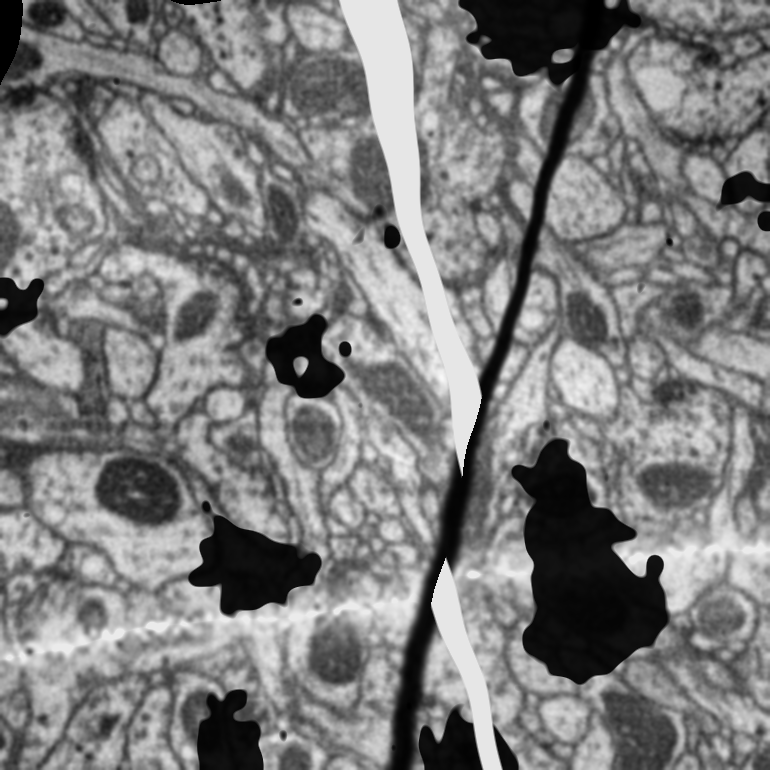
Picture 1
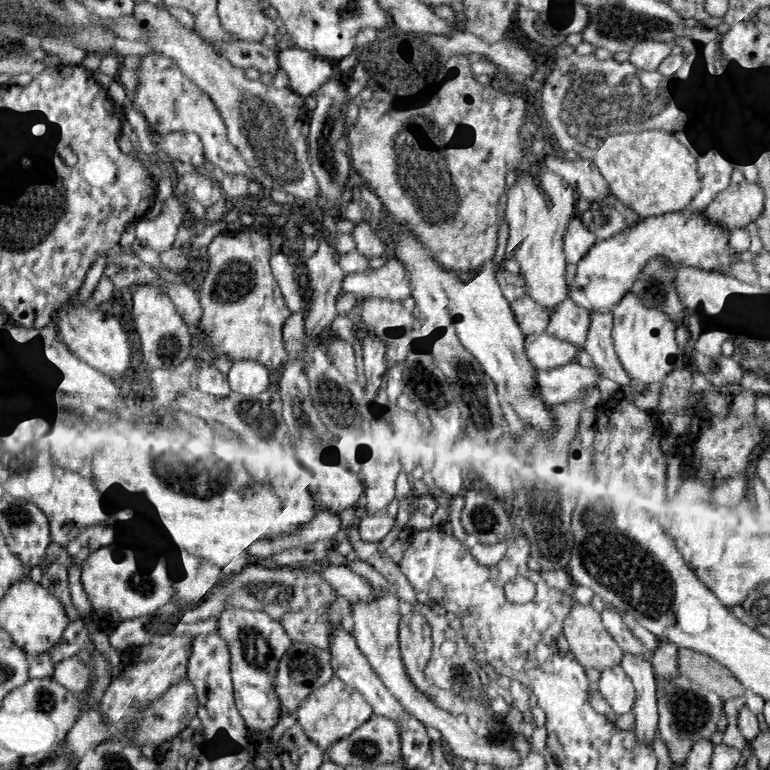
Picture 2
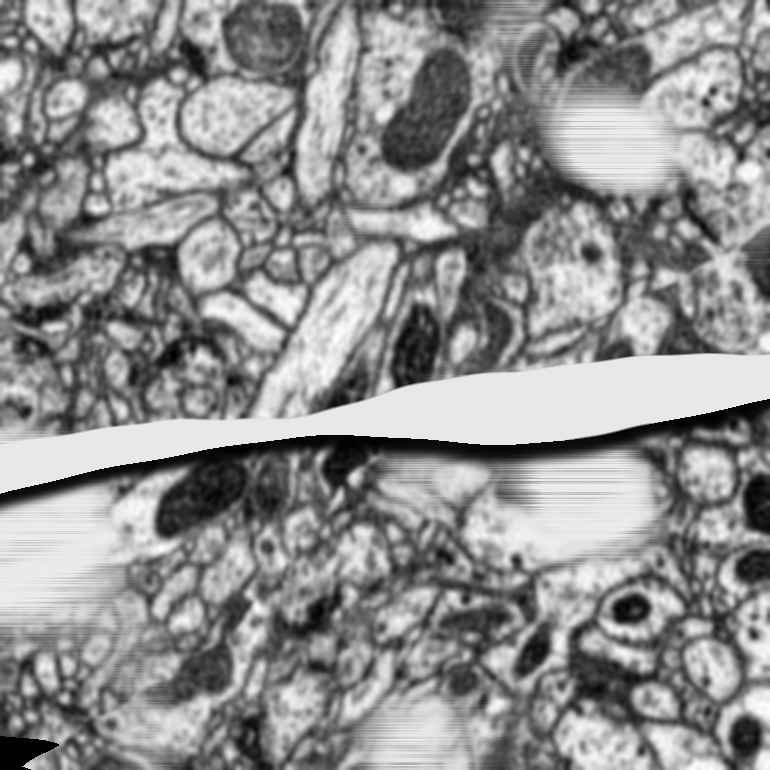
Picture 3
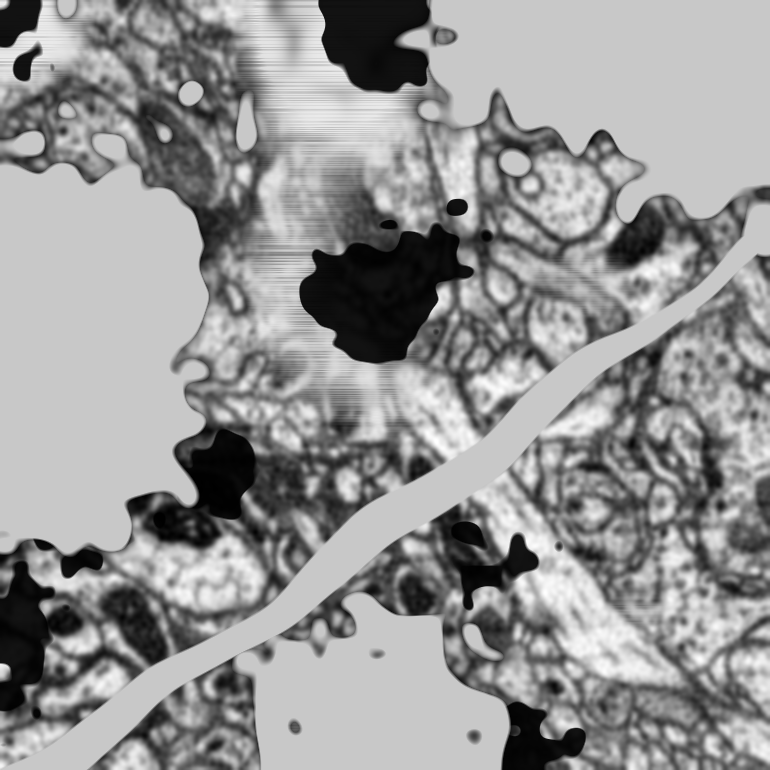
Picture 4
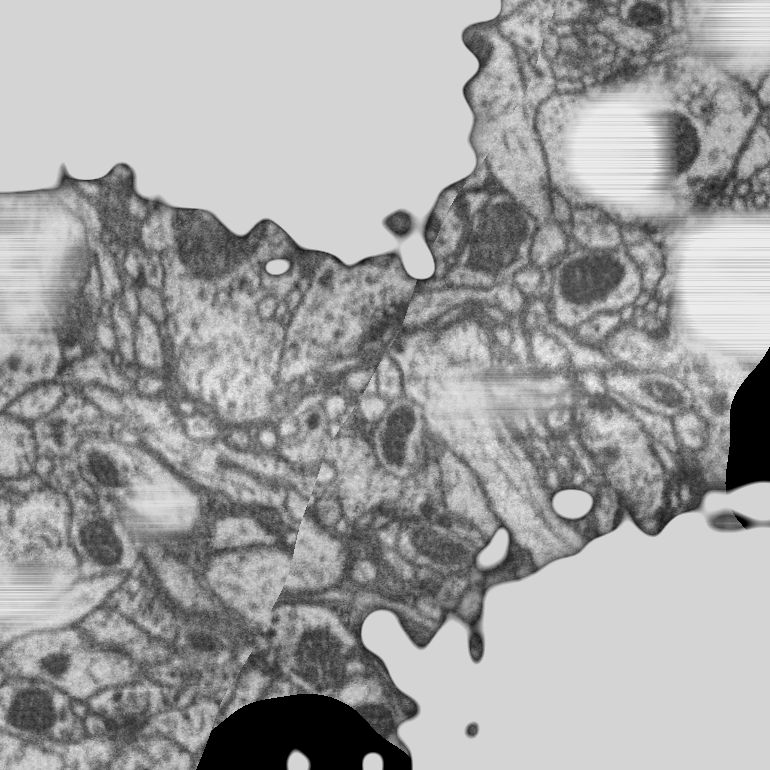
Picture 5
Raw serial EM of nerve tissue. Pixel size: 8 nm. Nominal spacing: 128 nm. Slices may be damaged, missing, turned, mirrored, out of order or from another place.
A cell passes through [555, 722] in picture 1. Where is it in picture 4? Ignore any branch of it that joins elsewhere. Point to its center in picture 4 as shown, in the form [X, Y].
[564, 720]

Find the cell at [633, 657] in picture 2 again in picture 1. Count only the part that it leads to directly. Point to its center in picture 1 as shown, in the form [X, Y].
[592, 762]

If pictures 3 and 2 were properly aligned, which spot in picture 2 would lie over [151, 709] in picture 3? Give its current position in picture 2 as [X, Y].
[606, 747]

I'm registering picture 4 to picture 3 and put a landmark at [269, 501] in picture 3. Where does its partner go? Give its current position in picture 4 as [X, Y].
[491, 626]

